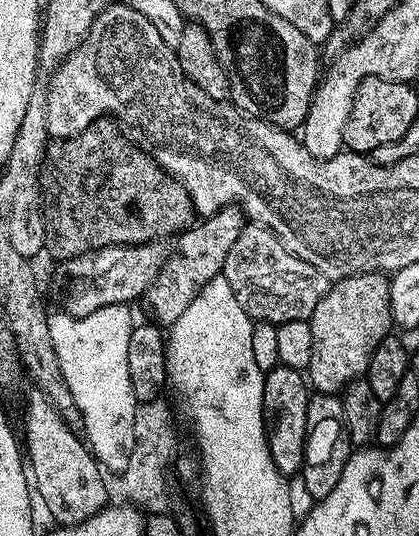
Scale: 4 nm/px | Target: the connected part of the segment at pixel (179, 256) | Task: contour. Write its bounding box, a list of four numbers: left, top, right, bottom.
[145,207,245,326]

